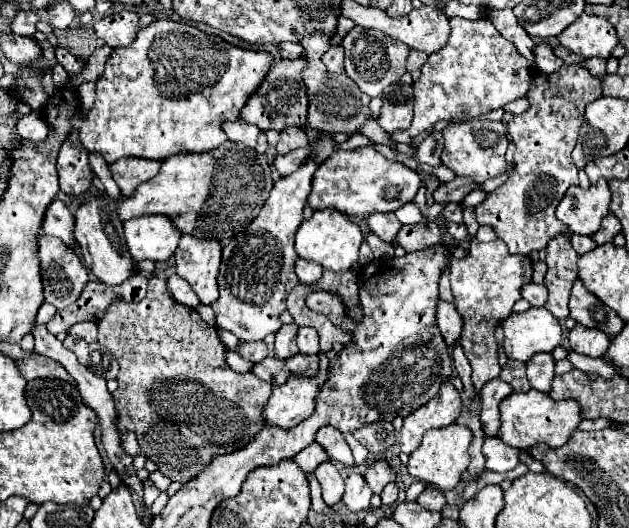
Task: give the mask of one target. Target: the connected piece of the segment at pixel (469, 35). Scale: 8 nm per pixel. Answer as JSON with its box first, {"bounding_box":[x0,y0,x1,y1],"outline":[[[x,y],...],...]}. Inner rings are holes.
{"bounding_box":[390,18,531,144],"outline":[[[451,18],[451,38],[445,48],[431,54],[421,68],[419,82],[413,84],[415,118],[407,130],[390,137],[397,143],[409,144],[413,136],[429,130],[439,120],[467,122],[491,110],[503,108],[507,102],[523,98],[531,84],[531,66],[525,56],[515,52],[515,46],[499,36],[491,20]]]}

